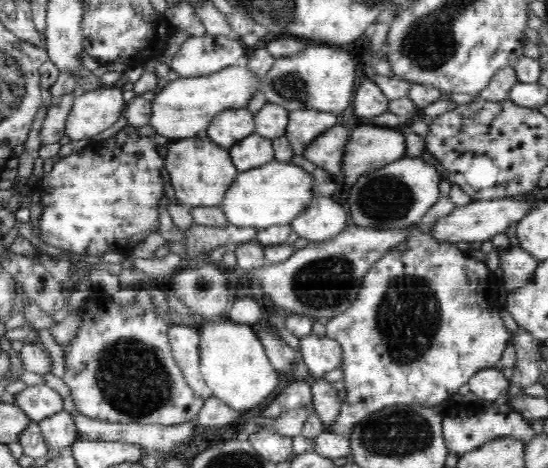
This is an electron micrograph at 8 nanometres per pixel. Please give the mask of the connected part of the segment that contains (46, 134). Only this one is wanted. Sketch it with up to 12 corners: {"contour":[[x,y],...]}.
{"contour":[[52,97],[38,144],[50,145],[65,135],[74,98]]}

